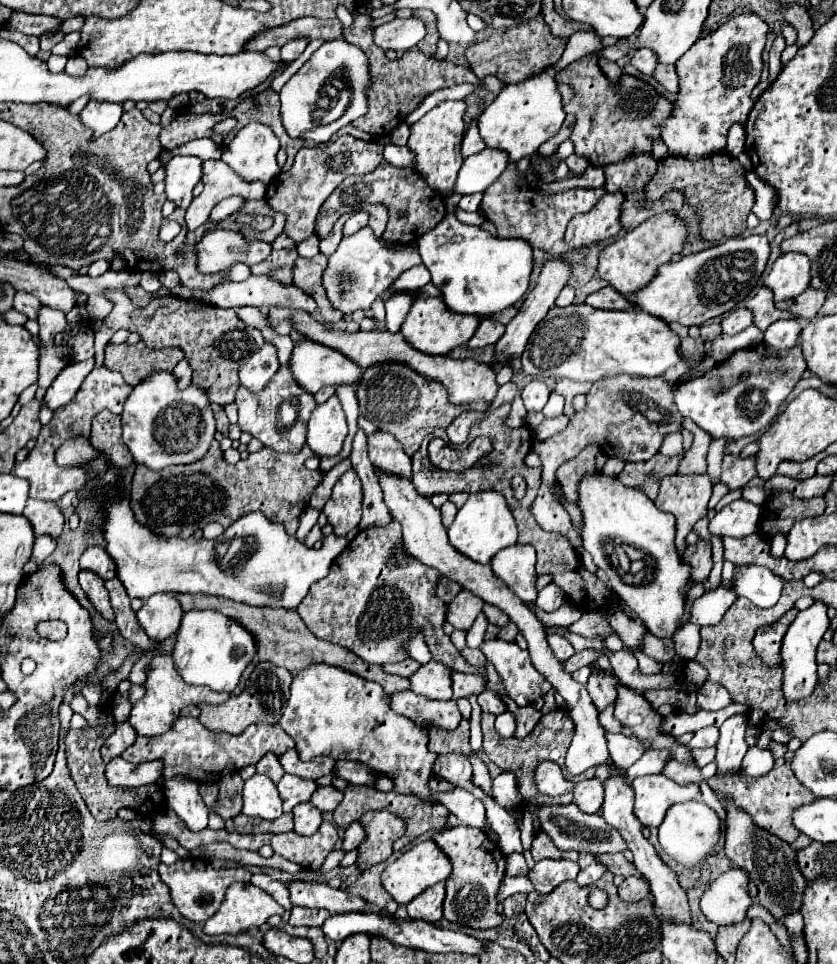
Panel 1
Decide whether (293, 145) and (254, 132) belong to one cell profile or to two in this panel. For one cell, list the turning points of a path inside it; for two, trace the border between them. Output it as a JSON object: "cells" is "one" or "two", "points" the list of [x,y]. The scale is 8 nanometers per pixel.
{"cells":"two","points":[[232,140],[245,125],[259,122],[273,130],[273,133],[280,141],[280,148]]}

